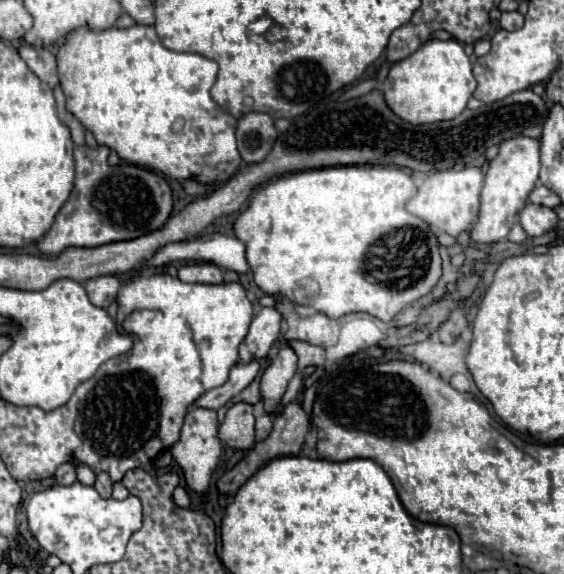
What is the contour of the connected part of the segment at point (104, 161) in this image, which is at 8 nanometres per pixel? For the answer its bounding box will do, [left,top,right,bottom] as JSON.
[38,146,172,256]

